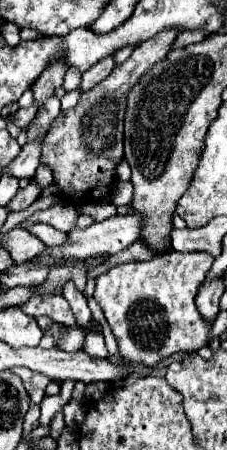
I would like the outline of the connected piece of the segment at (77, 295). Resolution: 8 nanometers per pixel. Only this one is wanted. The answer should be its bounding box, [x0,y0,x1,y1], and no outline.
[63,280,93,330]

